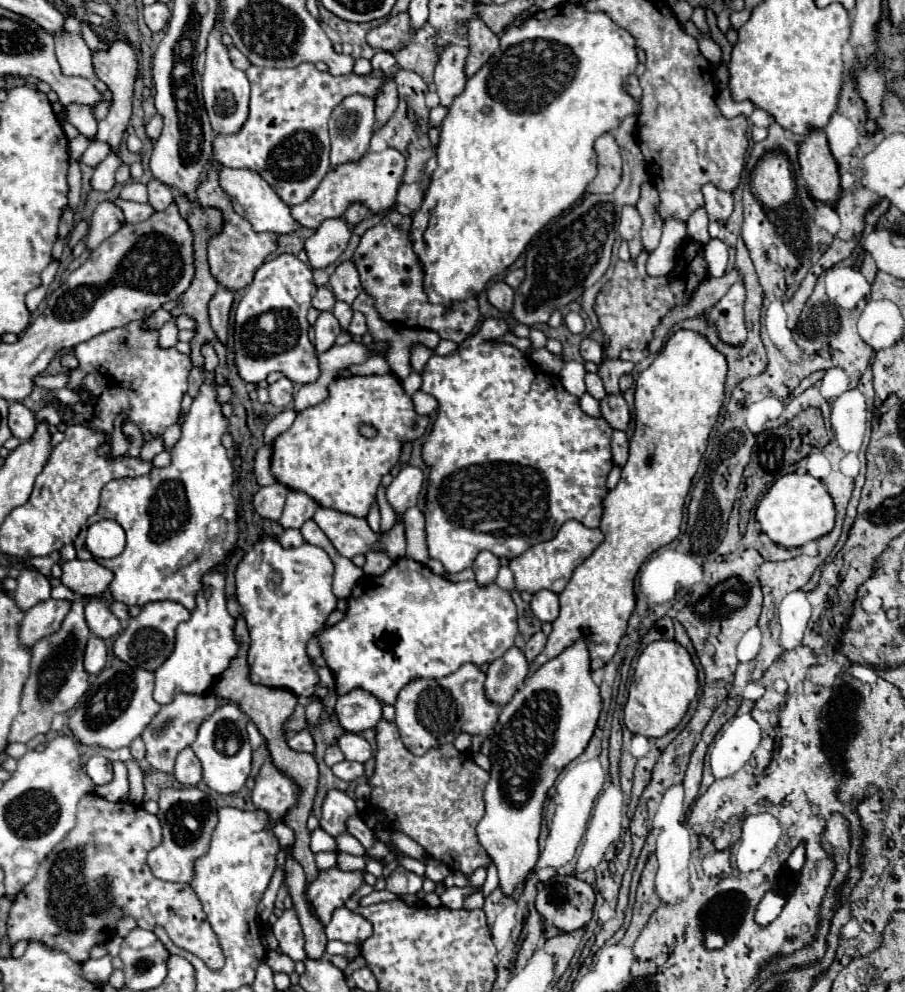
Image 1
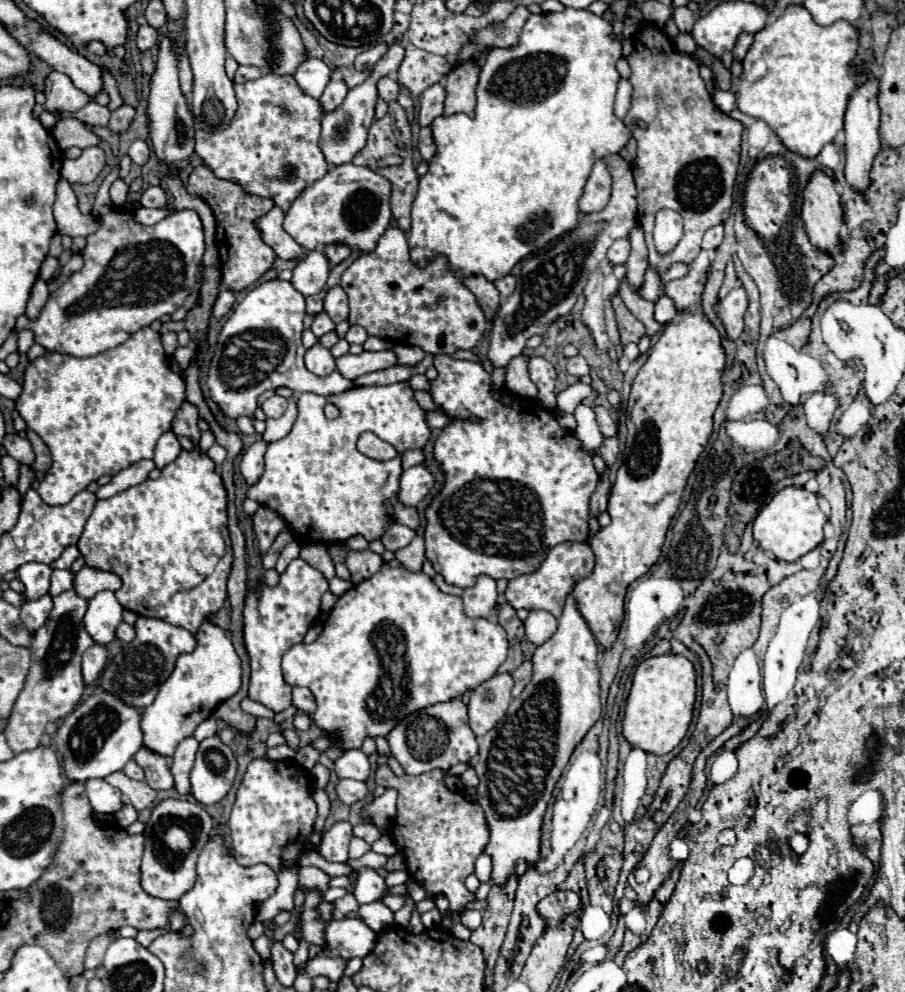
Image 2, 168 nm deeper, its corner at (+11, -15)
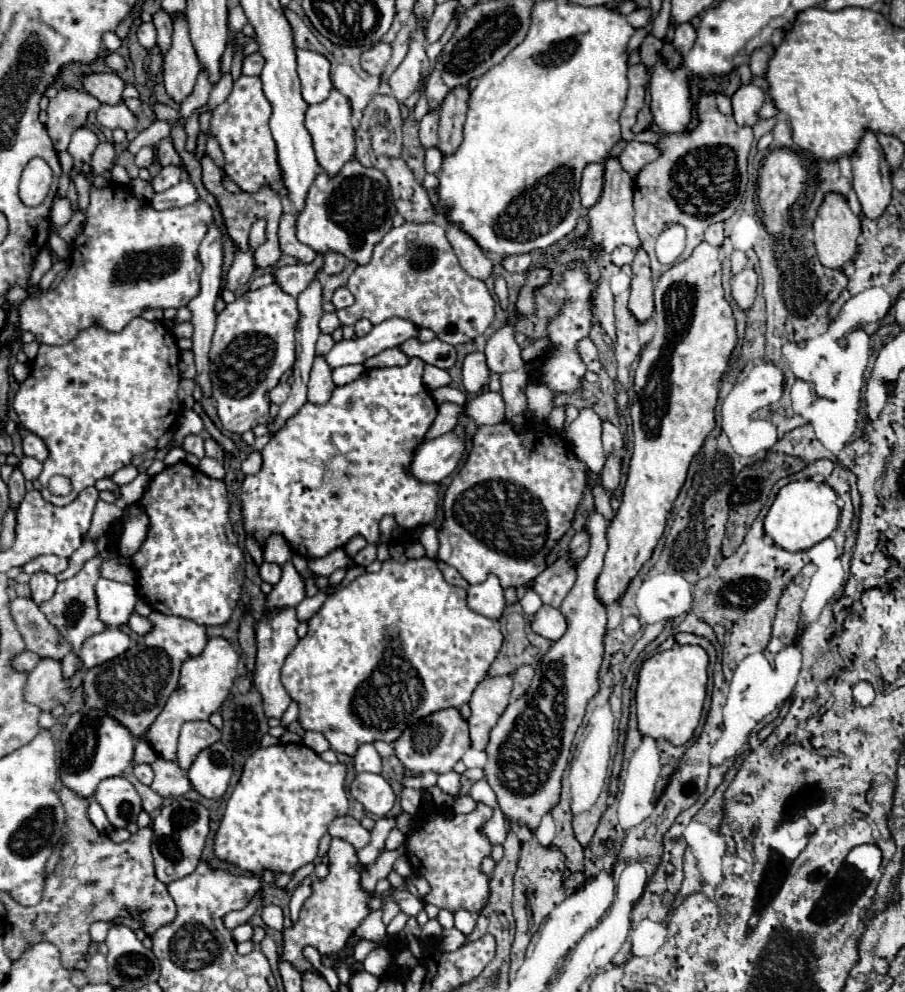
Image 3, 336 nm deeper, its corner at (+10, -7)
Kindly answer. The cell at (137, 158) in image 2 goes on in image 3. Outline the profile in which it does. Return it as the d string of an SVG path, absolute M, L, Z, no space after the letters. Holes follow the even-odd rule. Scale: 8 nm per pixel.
M141 148L137 154L135 154L135 164L139 166L139 168L149 168L151 164L153 164L153 160L155 160L155 152L151 150L151 148Z

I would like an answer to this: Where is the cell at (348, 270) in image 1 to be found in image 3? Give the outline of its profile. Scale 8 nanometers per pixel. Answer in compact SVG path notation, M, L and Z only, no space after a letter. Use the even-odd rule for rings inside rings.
M339 288L339 290L333 294L333 304L335 304L337 310L347 308L347 306L351 306L353 302L355 302L355 298L353 298L353 294L351 294L347 288Z

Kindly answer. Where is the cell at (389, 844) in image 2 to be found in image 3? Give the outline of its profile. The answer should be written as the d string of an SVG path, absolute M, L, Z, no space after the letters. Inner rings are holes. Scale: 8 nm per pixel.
M299 885L291 895L291 899L289 901L289 908L290 908L290 917L292 922L295 924L299 917L299 911L301 906L309 898L311 895L311 886L309 885Z

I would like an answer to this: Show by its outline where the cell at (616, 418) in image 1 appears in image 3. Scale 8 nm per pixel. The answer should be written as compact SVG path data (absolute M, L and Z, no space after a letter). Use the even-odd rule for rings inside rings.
M609 456L607 462L605 462L601 480L603 480L605 490L607 490L611 496L613 496L613 492L615 492L615 488L619 486L619 478L621 478L621 466L619 466L619 460L617 460L615 456Z

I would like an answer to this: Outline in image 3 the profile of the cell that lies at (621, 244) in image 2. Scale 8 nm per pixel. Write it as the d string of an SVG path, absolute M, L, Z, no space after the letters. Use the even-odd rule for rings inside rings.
M619 246L619 248L615 248L615 250L611 252L611 262L613 262L615 266L631 264L633 258L635 258L635 252L633 252L633 248L629 248L629 246Z

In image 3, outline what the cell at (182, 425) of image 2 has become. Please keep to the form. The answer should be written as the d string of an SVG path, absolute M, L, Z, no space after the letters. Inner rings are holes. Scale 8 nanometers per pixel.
M189 434L183 442L183 450L189 452L189 454L195 454L199 460L205 456L205 450L203 450L203 438L197 436L197 434Z

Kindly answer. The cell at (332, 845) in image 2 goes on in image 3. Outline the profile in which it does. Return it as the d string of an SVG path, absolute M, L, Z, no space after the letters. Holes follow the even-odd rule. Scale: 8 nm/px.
M333 838L329 848L329 874L321 880L311 882L311 896L305 900L299 912L299 920L291 930L283 930L283 952L279 962L289 962L299 974L317 972L313 964L303 956L305 946L313 946L321 956L327 956L335 962L335 970L341 960L347 962L351 972L361 972L363 964L353 958L353 950L347 948L347 940L353 936L353 930L369 916L369 900L373 892L361 890L361 872L363 864L357 860L355 848L339 838Z

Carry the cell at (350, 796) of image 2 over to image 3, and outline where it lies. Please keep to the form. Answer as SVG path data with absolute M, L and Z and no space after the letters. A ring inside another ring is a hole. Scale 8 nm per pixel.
M361 772L351 784L351 794L357 802L365 806L367 812L385 818L397 802L397 796L391 784L381 774Z

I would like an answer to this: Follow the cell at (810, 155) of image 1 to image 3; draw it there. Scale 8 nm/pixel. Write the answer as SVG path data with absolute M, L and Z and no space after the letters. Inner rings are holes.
M837 194L825 196L825 202L821 204L817 218L813 222L813 232L815 232L815 248L817 248L817 258L825 268L831 270L843 270L847 262L853 260L857 254L857 238L861 234L861 220L849 210L847 200L841 200Z

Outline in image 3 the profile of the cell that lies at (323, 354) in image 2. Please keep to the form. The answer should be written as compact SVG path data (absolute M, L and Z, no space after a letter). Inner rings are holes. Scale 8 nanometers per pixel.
M317 356L311 370L311 380L307 386L307 400L313 404L327 404L335 384L331 380L331 370L325 364L323 356Z

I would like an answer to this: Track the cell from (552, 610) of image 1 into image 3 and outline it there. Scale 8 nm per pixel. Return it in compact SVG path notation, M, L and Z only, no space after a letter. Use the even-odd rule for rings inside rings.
M543 606L531 624L539 636L545 636L547 640L553 640L553 642L559 640L567 630L565 616L553 606Z

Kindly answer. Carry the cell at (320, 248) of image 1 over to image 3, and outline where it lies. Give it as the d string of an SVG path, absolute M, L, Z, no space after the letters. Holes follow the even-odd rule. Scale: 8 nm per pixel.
M319 254L313 260L313 264L283 266L283 268L275 270L275 284L279 284L279 288L283 292L287 292L289 296L295 298L309 286L309 280L313 280L313 272L319 272L321 266L323 266L323 260Z

